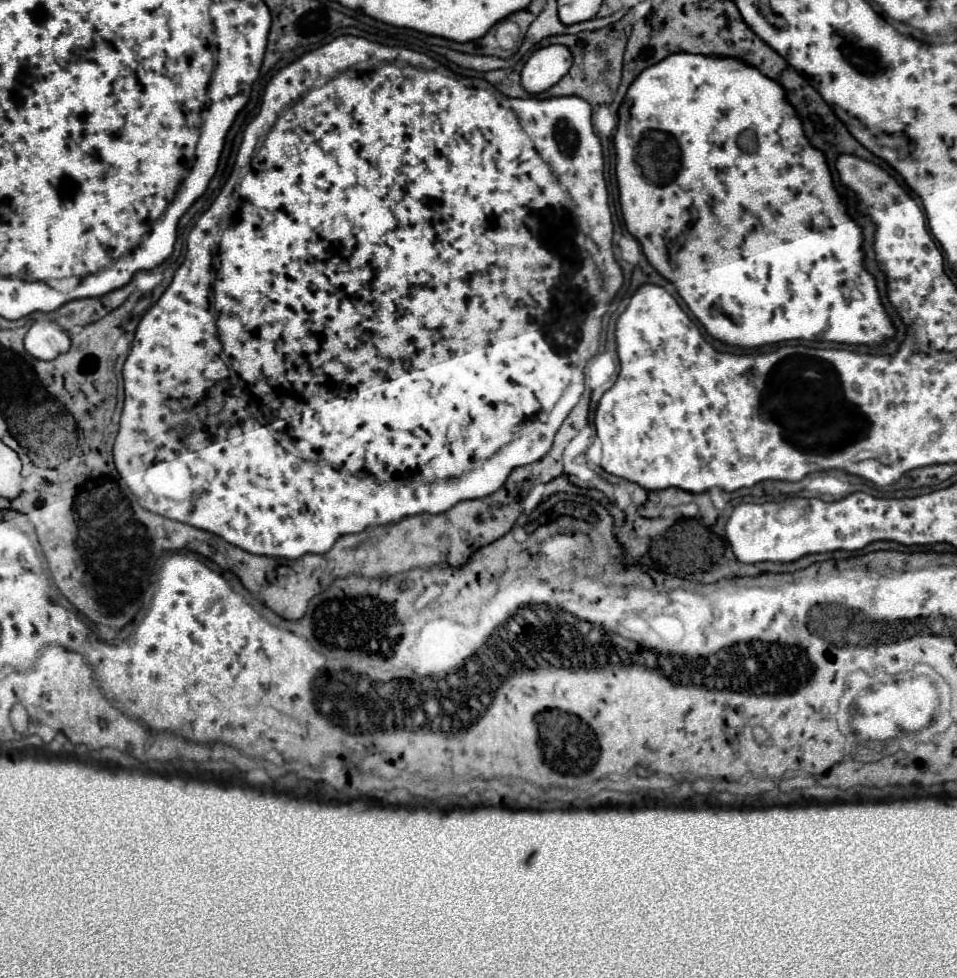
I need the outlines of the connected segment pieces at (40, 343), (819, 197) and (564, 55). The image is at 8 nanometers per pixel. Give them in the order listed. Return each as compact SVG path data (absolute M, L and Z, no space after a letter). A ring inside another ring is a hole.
M38 320L30 326L24 338L24 348L38 360L54 360L70 350L70 336L56 322Z
M676 52L636 76L626 96L626 122L624 122L624 102L618 110L618 116L620 122L614 134L614 148L618 158L616 178L618 178L620 206L626 228L640 242L648 262L666 280L676 284L677 293L712 338L742 350L790 340L815 340L850 344L850 346L852 344L882 346L890 338L894 338L894 326L880 300L876 280L864 268L862 228L848 216L846 204L838 196L832 184L832 174L826 156L824 152L814 148L806 138L802 122L794 106L786 100L786 90L782 88L782 84L760 74L756 66L744 66L740 58L704 58L704 54ZM849 283L855 285L863 298L850 298Z
M552 44L532 52L522 68L522 86L530 94L538 94L556 84L572 66L572 54L562 44Z

